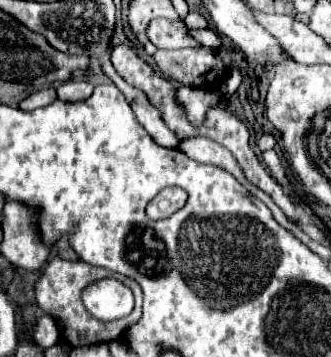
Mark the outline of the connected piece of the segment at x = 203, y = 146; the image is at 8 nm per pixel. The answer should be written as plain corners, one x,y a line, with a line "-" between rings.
189,138
183,142
183,146
179,146
181,152
185,152
189,158
195,158
195,162
201,162
201,164
212,164
219,166
221,170
227,170
229,174
233,174
243,186
249,186
243,172
239,170
235,158
231,156
229,150
225,150
225,147
213,142
213,140
207,140
207,138

